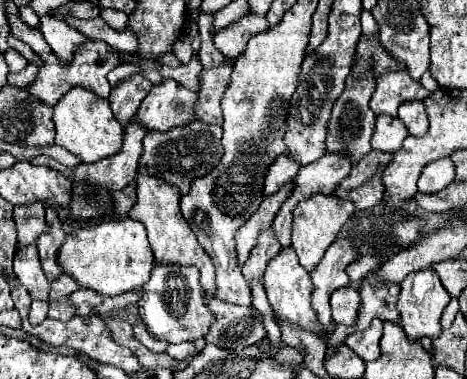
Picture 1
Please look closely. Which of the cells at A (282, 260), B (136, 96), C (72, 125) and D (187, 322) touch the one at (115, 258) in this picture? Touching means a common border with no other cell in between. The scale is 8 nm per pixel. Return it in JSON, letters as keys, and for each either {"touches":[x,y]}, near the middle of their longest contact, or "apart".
{"A":"apart","B":"apart","C":"apart","D":{"touches":[149,277]}}

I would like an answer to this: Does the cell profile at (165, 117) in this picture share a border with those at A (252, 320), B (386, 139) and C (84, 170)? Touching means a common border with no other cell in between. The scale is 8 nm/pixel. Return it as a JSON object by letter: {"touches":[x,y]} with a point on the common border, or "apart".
{"A":"apart","B":"apart","C":{"touches":[141,125]}}

